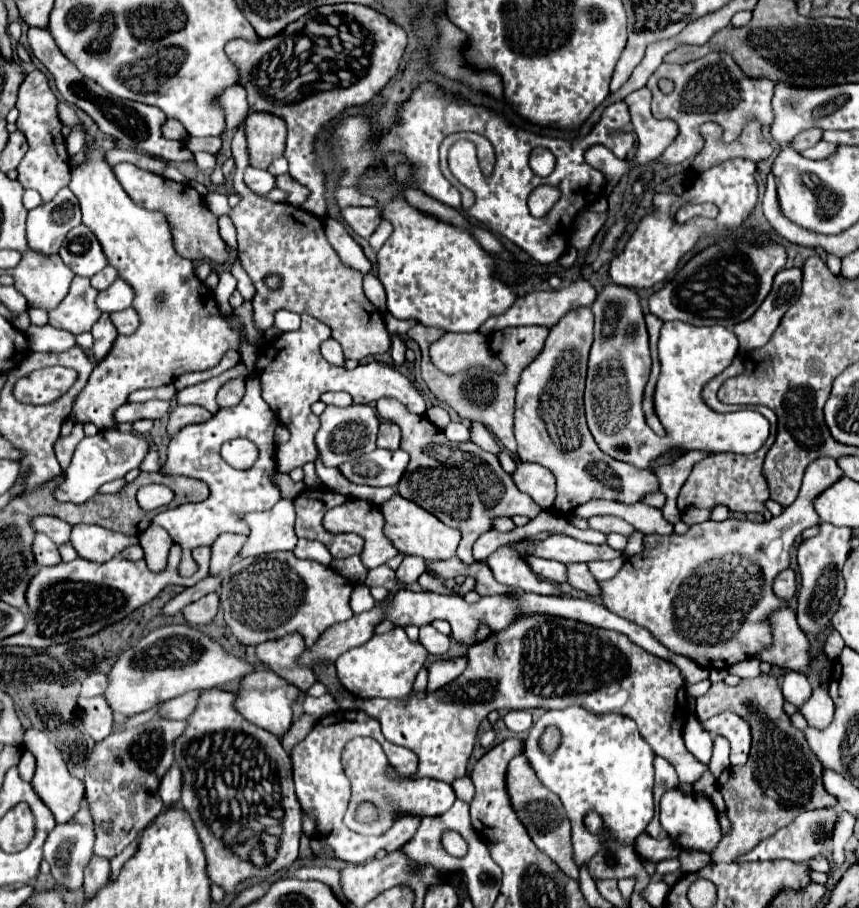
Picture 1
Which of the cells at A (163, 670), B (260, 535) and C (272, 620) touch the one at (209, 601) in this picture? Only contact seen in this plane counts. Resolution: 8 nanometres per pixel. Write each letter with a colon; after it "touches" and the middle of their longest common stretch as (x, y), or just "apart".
A: touches (190, 625)
B: apart
C: touches (219, 600)

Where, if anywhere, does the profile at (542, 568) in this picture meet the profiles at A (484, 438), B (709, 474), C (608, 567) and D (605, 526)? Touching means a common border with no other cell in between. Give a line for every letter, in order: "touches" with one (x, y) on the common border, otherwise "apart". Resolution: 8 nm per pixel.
A: apart
B: apart
C: apart
D: apart

